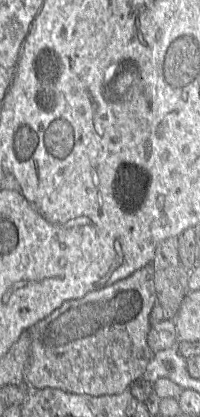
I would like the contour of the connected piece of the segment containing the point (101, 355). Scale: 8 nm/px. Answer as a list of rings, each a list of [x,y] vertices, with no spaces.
[[[152,263],[110,286],[64,302],[29,330],[31,348],[25,382],[32,390],[55,388],[90,396],[116,395],[129,389],[133,381],[142,377],[154,354],[148,346],[147,335],[151,327],[149,316],[155,303]]]

